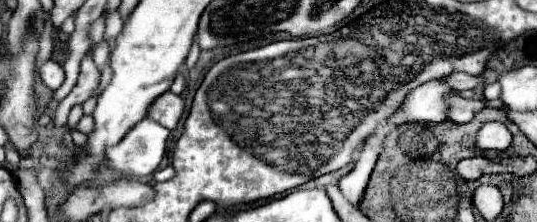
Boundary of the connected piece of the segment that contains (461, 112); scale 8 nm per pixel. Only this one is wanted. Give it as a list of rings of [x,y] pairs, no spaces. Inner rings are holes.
[[[450,94],[446,102],[448,102],[448,120],[472,120],[472,116],[480,108],[484,108],[482,100],[462,98],[460,94]]]

